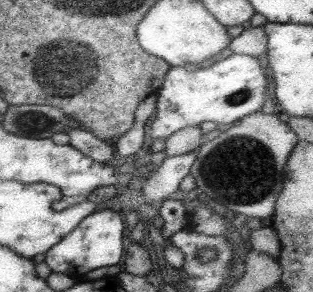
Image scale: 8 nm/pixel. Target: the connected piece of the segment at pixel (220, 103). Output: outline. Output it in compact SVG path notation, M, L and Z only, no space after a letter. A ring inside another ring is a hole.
M231 54L204 69L170 66L160 85L155 113L149 120L147 143L156 137L165 139L182 127L200 125L203 121L212 121L219 126L237 123L242 117L260 110L267 79L255 56Z

